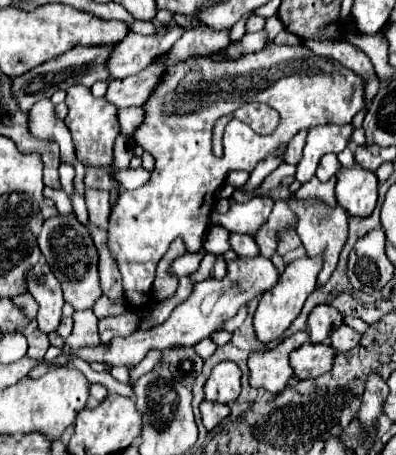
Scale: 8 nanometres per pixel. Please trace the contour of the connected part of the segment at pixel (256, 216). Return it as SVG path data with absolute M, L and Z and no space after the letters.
M254 197L248 203L235 202L233 198L229 199L232 207L228 211L228 215L222 215L222 227L226 227L228 231L236 231L236 233L256 233L256 229L260 229L260 225L268 219L268 213L274 207L274 199L272 197Z

